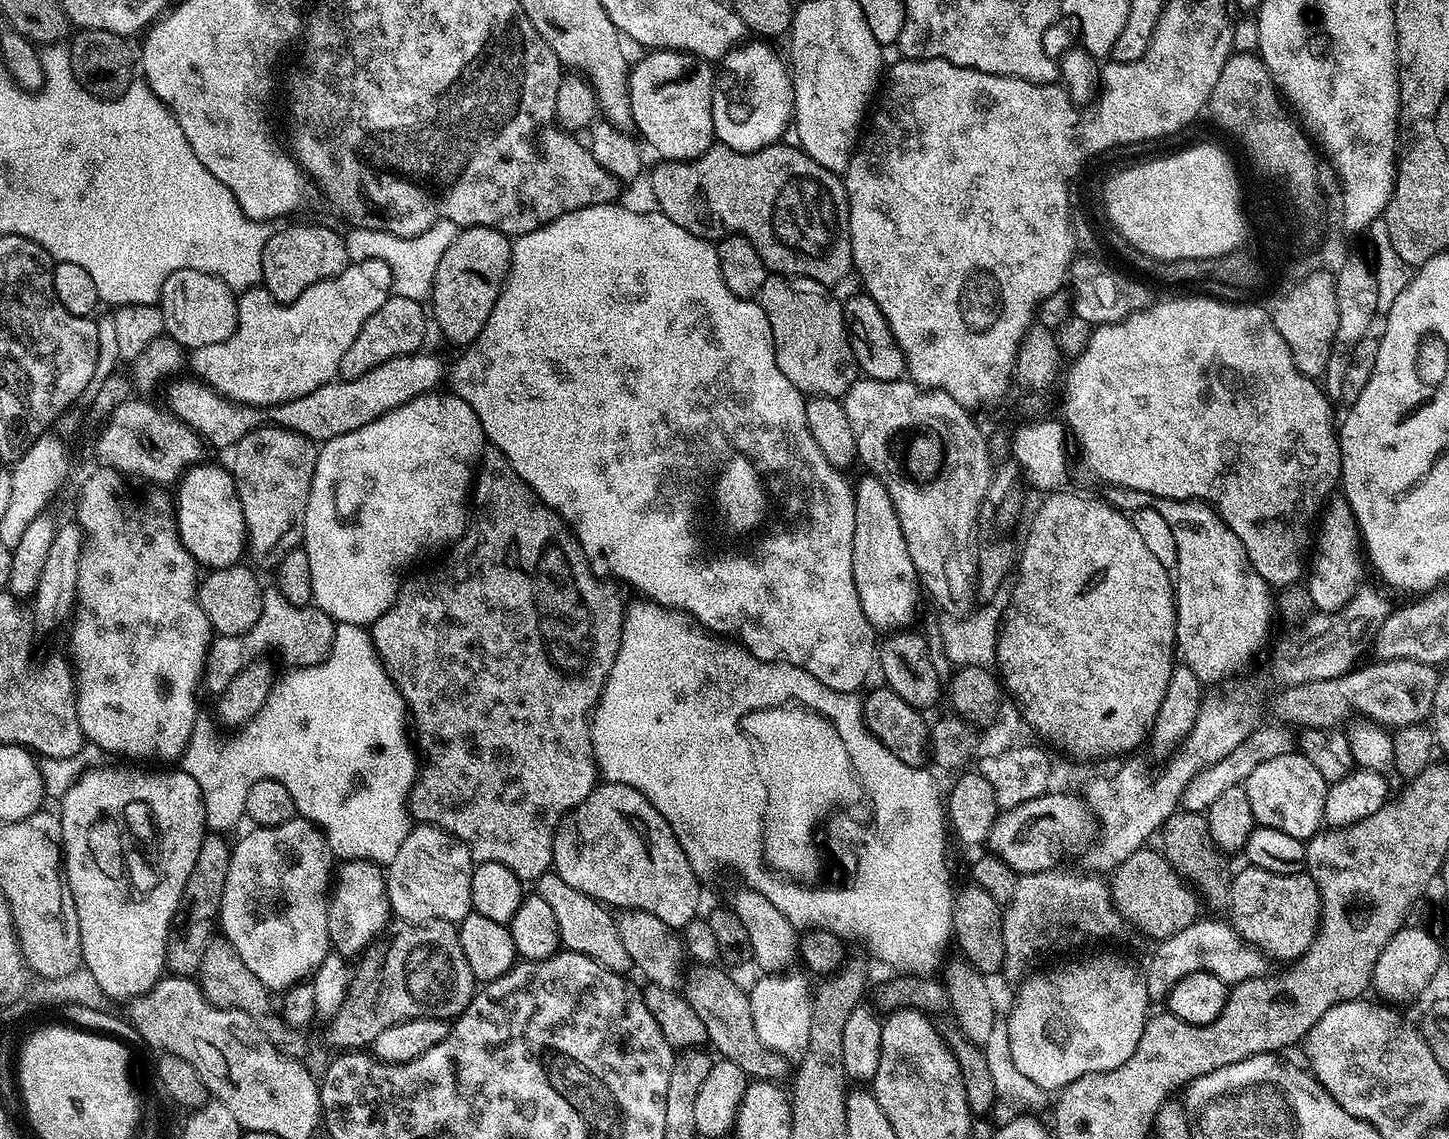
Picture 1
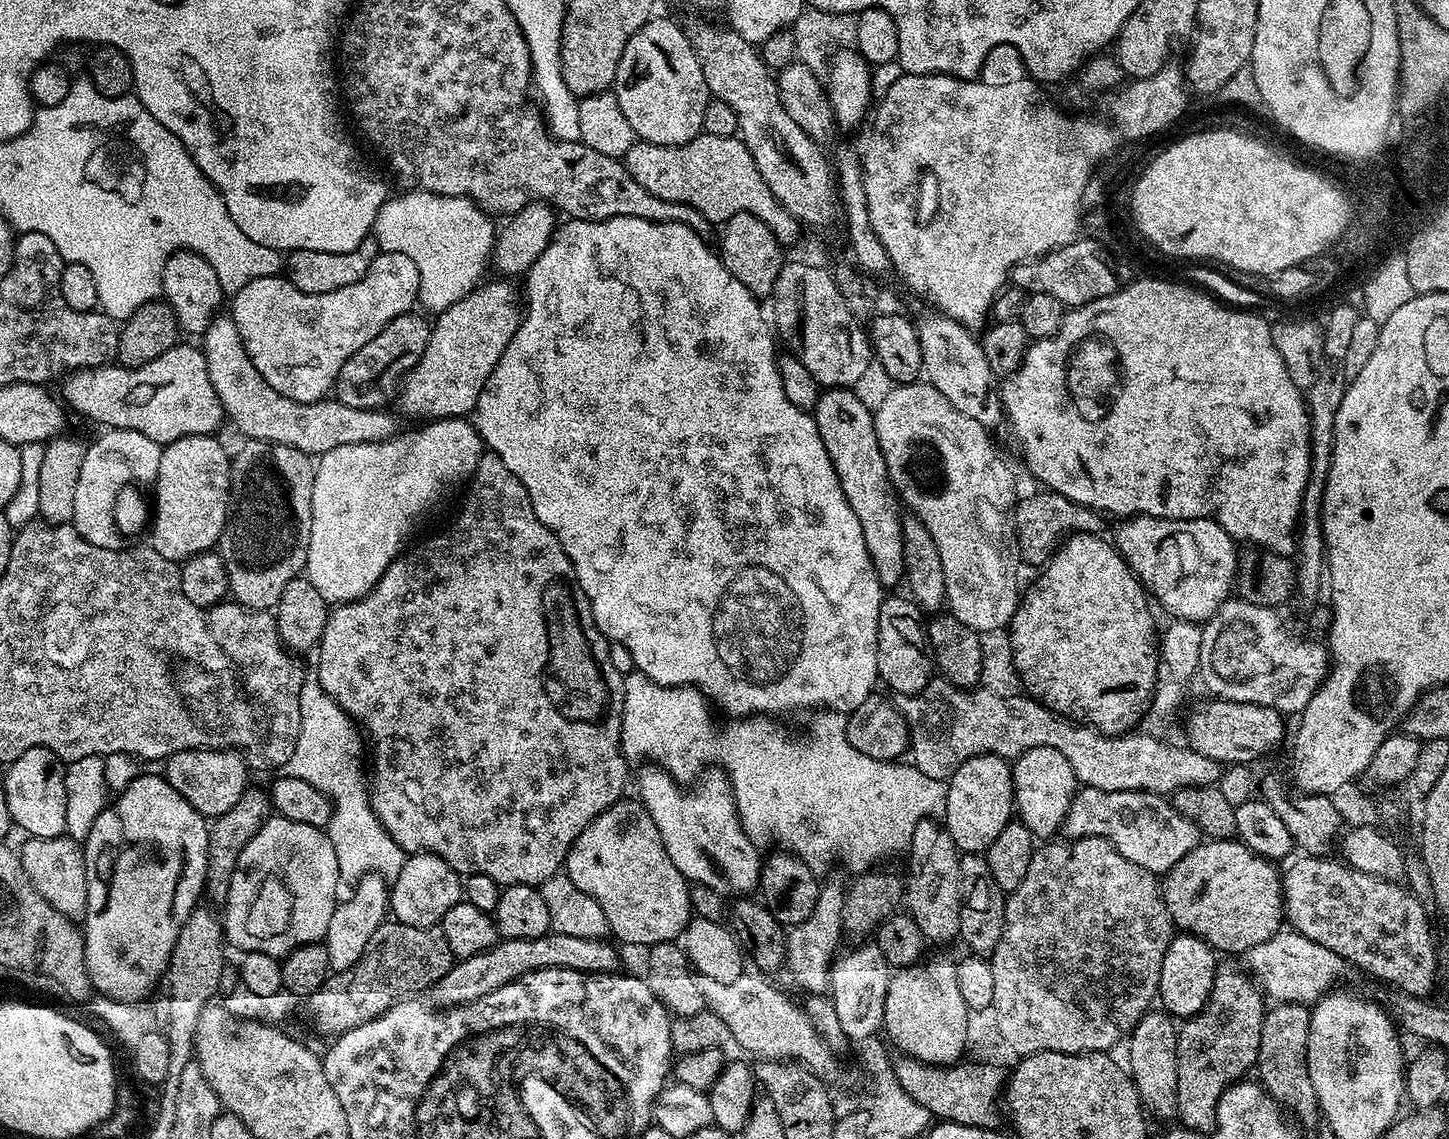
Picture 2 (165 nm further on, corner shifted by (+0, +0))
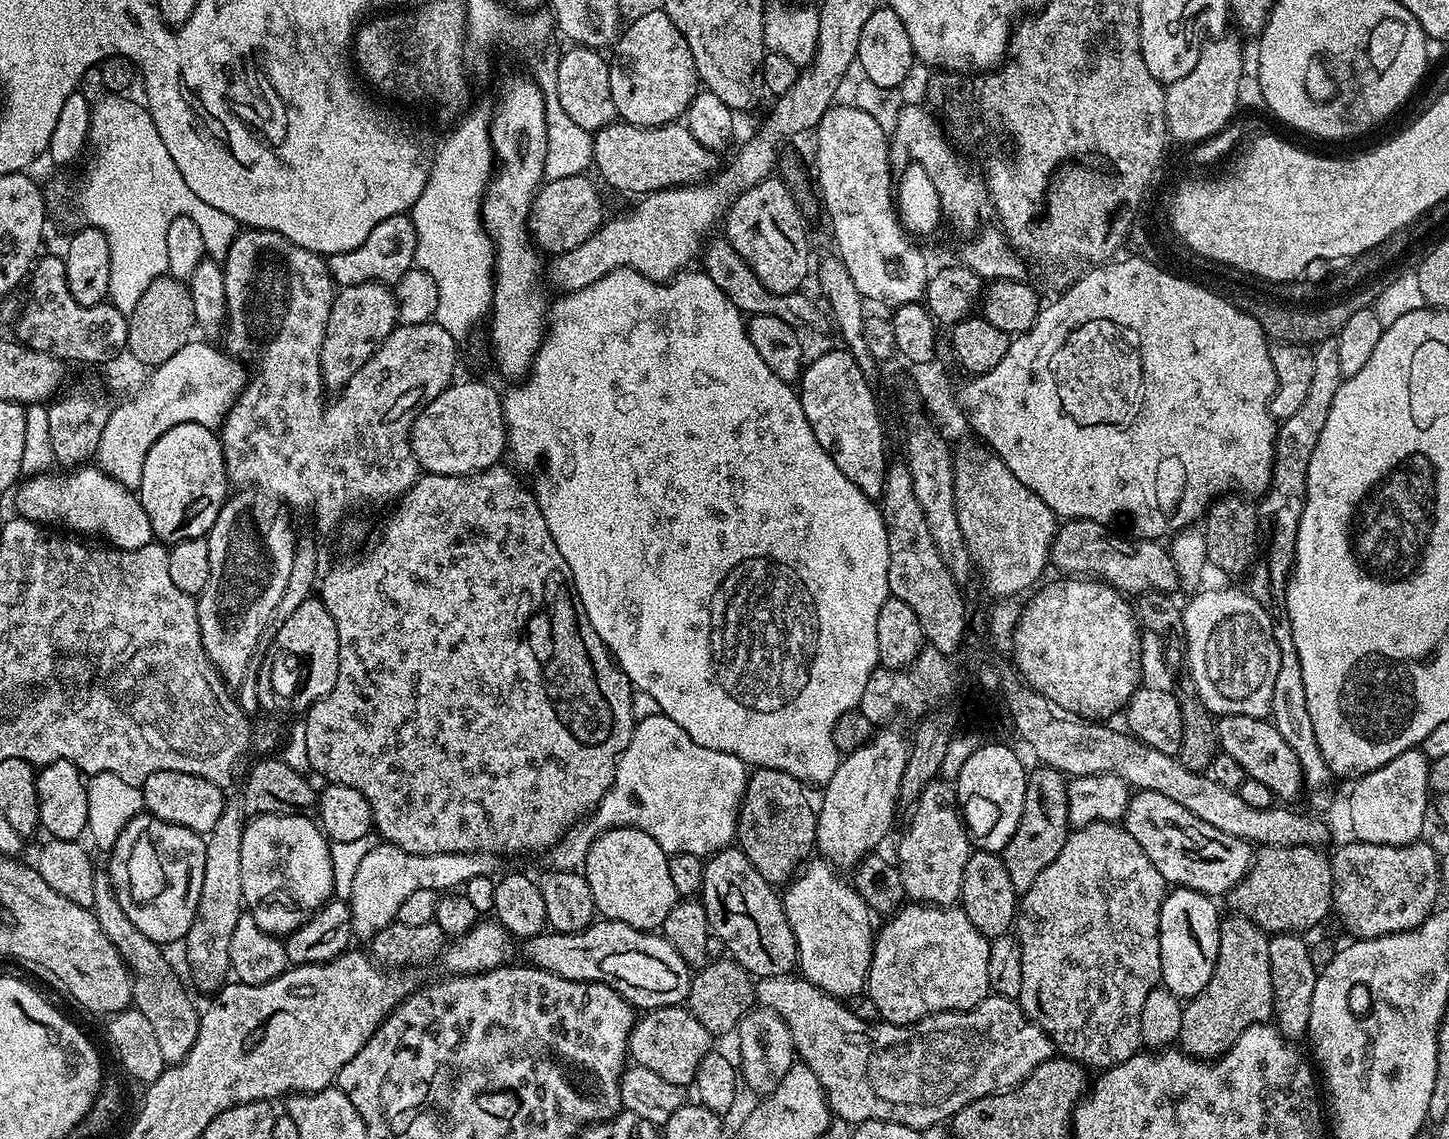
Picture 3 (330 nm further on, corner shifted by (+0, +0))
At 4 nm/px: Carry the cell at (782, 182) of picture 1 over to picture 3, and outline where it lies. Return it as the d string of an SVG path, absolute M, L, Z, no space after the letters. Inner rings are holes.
M623 122L607 124L595 133L592 141L592 163L595 171L600 171L599 179L604 179L610 187L617 188L620 192L647 194L663 188L678 188L681 184L699 184L717 171L716 156L717 153L713 149L702 146L694 138L694 134L690 134L688 125L684 122L663 124L657 128L634 126Z

